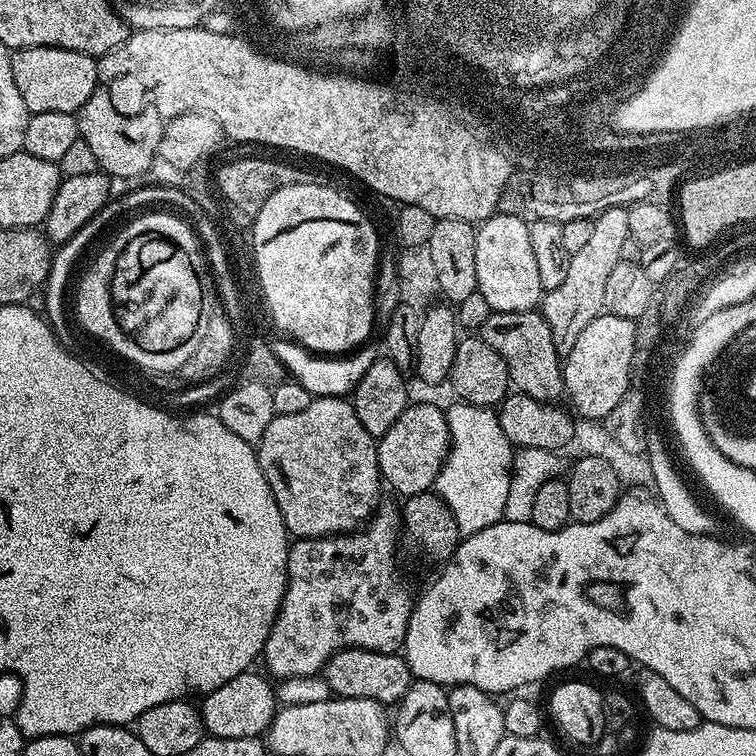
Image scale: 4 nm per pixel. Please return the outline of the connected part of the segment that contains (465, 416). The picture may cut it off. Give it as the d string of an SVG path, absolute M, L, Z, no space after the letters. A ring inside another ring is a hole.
M455 403L446 408L452 447L434 488L446 506L450 506L461 537L466 537L504 519L506 494L510 494L514 446L506 438L499 415L492 408Z

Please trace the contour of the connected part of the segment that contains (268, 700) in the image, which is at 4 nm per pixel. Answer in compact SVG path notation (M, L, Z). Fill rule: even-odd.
M256 670L238 674L238 678L230 678L226 686L218 686L218 690L207 693L203 697L204 704L199 705L200 717L204 719L204 731L208 736L226 738L263 737L276 717L276 689L267 675L259 676Z

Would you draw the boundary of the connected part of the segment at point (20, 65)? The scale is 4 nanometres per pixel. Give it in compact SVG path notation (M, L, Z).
M22 48L12 52L12 69L18 94L22 94L22 102L26 102L29 113L46 110L79 113L86 98L98 87L96 60L74 50Z

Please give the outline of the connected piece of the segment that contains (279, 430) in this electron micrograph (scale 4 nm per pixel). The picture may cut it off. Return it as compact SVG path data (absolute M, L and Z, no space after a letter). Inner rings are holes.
M318 396L310 402L310 406L306 406L306 410L301 410L298 414L282 414L274 417L270 426L266 426L266 434L262 434L258 445L258 455L262 474L266 474L266 482L270 482L270 490L278 502L278 510L282 510L282 522L288 528L289 537L309 540L319 536L338 536L346 532L355 532L371 520L372 513L376 511L382 500L380 497L382 477L378 466L376 445L377 441L366 430L366 426L362 426L362 422L358 422L358 414L352 403L339 396Z

